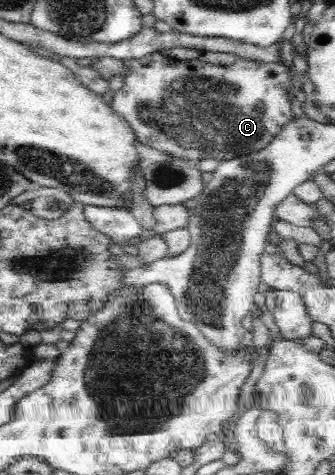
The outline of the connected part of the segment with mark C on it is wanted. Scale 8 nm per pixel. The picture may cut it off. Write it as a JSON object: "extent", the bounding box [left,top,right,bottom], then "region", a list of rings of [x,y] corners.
{"extent":[111,52,291,161],"region":[[[162,52],[122,63],[125,66],[124,85],[115,91],[111,103],[113,111],[132,128],[141,144],[166,155],[195,161],[207,157],[217,161],[241,157],[263,149],[283,125],[291,121],[291,105],[287,101],[291,80],[285,64],[241,59],[233,65],[219,66],[199,58],[178,61]]]}

